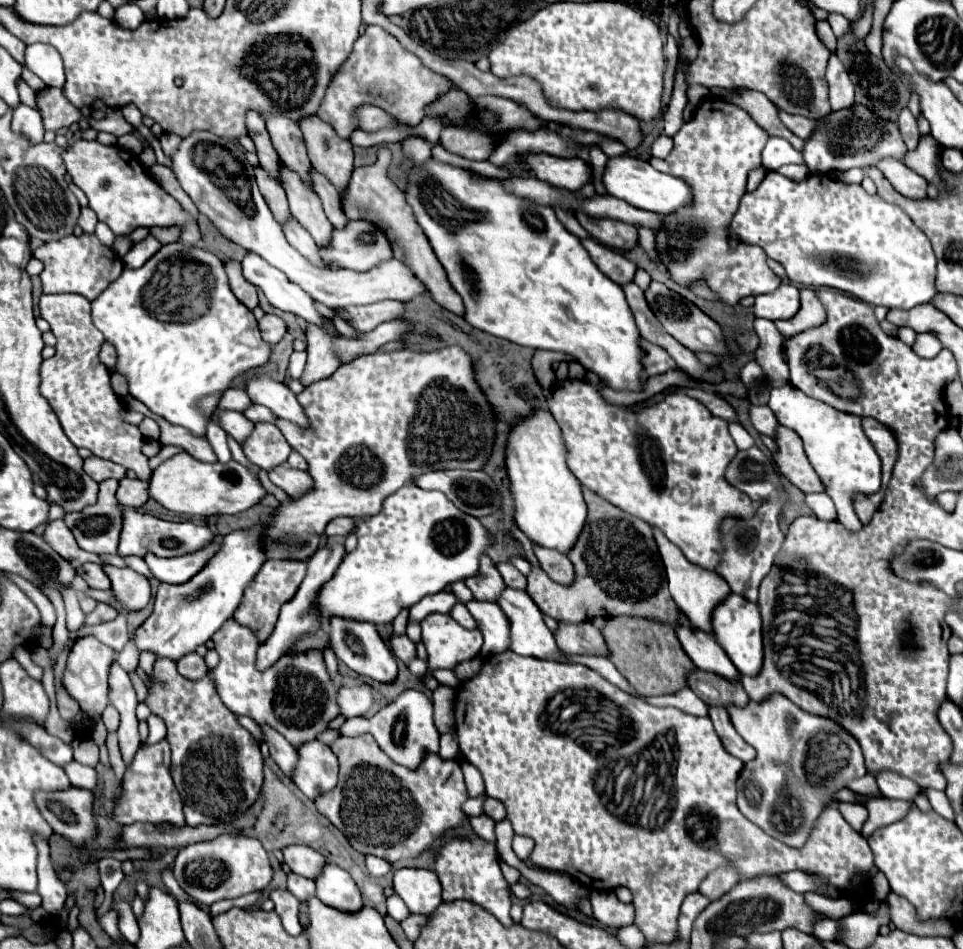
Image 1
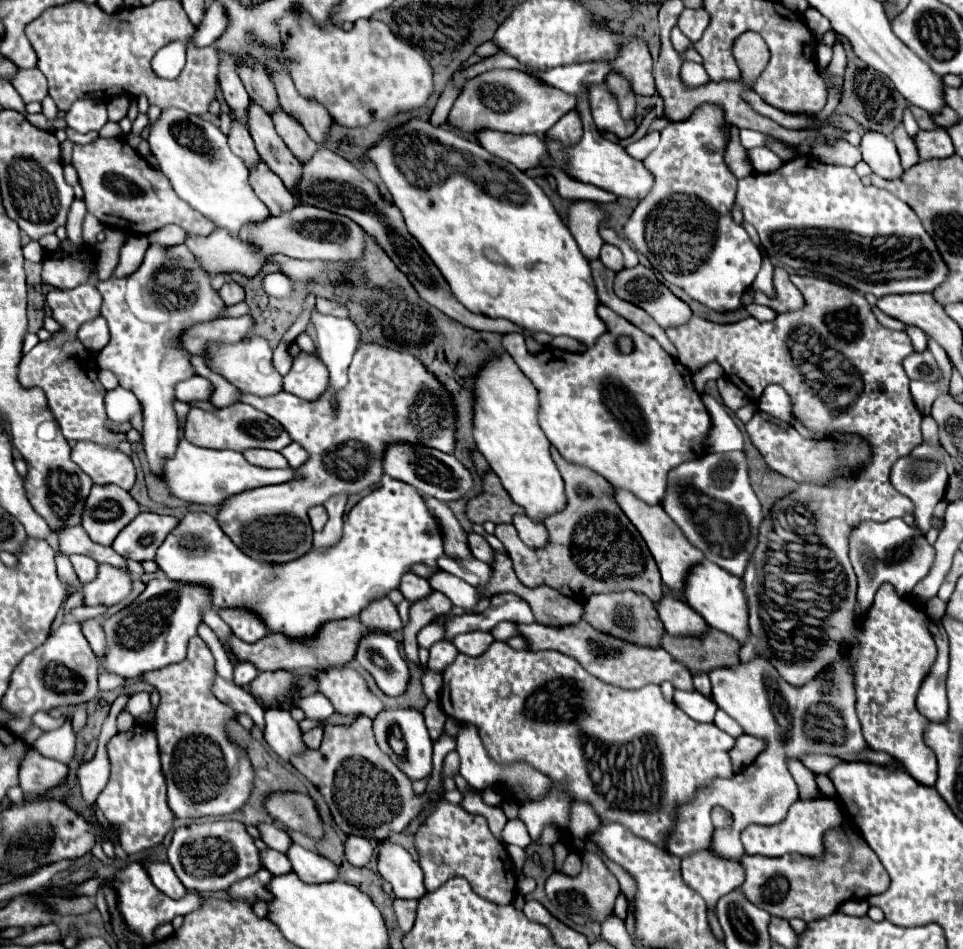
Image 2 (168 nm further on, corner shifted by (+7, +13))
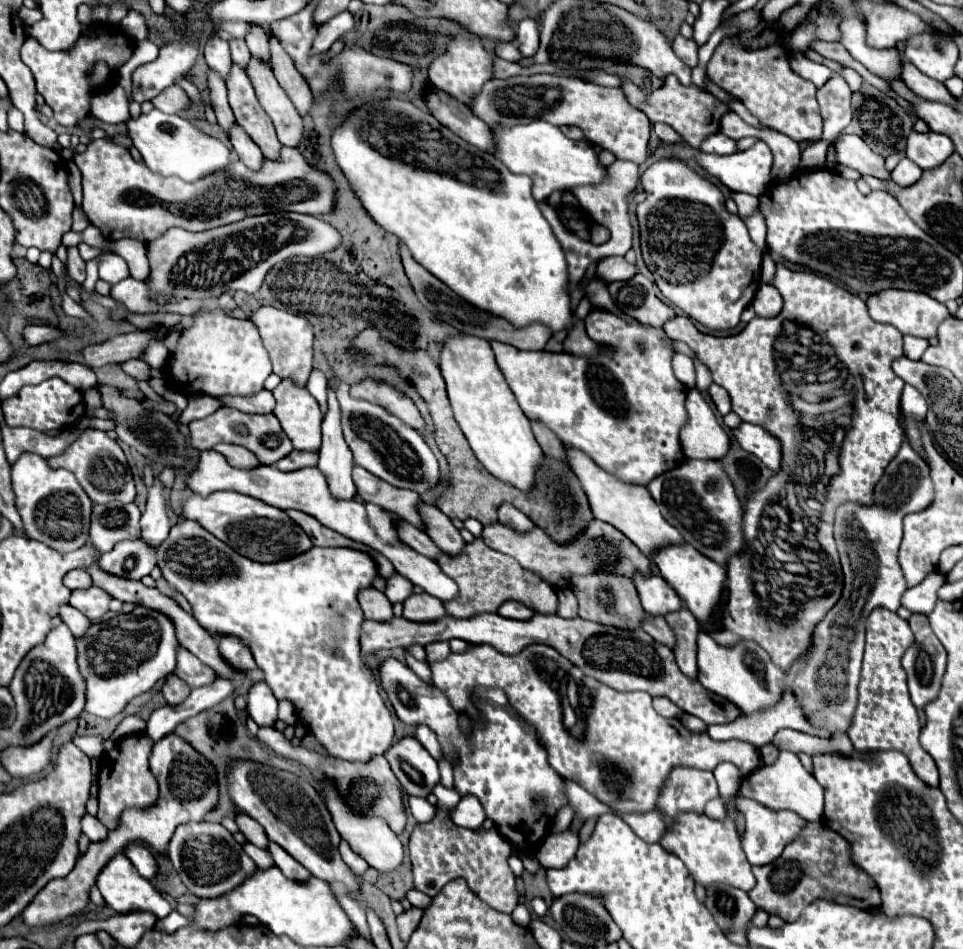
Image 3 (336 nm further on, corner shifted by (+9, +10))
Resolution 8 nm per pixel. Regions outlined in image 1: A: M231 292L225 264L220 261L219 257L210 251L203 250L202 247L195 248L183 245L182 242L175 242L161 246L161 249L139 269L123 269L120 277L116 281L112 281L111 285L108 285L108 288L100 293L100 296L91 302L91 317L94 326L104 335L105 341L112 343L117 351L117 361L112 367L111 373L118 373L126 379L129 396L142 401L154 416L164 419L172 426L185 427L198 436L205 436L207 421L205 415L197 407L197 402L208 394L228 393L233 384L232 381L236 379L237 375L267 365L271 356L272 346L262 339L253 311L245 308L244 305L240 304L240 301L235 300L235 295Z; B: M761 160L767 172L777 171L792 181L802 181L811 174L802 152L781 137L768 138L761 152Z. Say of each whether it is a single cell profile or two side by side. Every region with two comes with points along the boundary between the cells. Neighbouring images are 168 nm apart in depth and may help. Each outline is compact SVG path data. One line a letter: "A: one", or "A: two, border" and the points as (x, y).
A: one
B: two, border (804, 164), (784, 164), (776, 170)

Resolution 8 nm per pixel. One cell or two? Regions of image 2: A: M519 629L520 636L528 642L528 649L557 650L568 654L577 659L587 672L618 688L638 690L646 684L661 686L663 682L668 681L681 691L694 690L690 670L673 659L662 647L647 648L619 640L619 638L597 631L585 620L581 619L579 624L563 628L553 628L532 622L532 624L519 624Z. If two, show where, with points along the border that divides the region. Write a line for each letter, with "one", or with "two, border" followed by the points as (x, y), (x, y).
A: one

